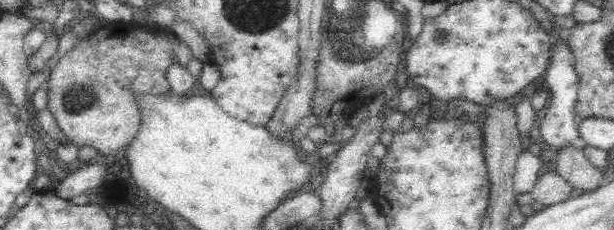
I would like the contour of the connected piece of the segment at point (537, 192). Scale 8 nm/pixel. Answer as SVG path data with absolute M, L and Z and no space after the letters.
M554 172L545 173L533 187L531 195L535 202L543 204L545 208L569 200L574 187Z

